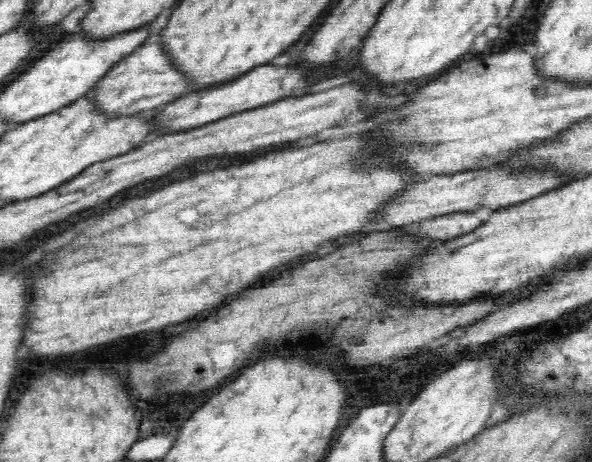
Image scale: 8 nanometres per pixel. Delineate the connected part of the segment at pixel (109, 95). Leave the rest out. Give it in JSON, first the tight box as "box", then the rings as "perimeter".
{"box":[86,24,182,118],"perimeter":[[[156,24],[148,30],[148,40],[152,44],[142,44],[127,57],[117,62],[97,83],[86,96],[91,108],[105,118],[130,118],[138,114],[155,113],[159,108],[182,96],[182,78],[176,78],[172,70],[168,70],[168,62],[160,54],[160,46],[156,46],[158,32]]]}

